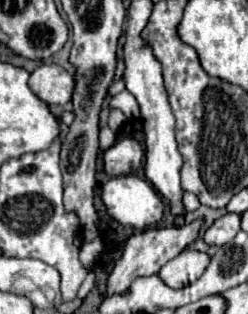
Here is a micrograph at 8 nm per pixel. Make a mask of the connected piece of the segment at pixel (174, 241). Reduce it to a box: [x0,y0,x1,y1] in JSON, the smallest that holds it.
[104,218,204,298]

